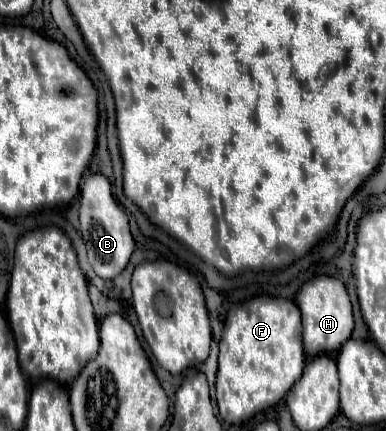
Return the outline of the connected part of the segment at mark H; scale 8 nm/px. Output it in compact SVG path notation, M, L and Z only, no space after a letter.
M321 275L307 281L297 295L297 305L303 317L303 347L309 357L333 353L351 337L353 309L345 285L339 279Z

